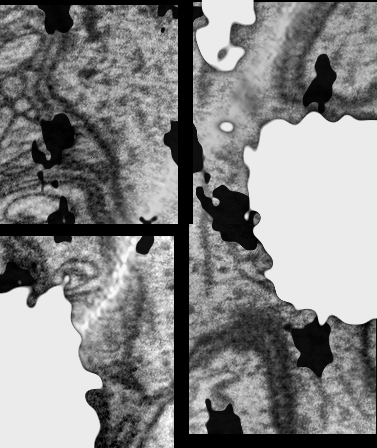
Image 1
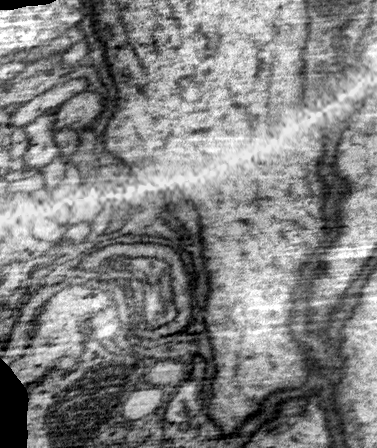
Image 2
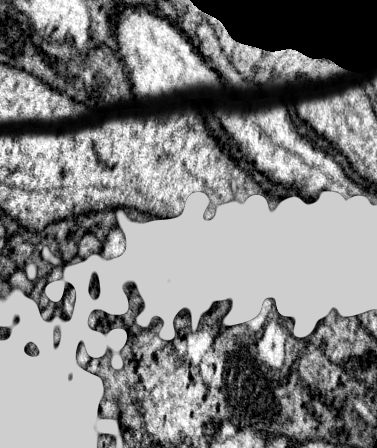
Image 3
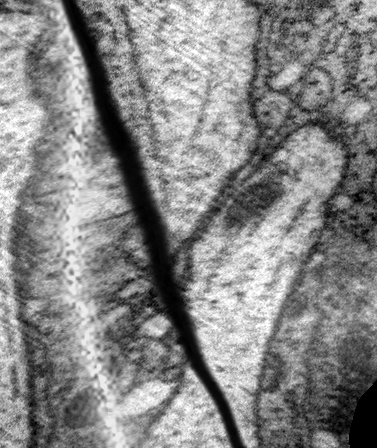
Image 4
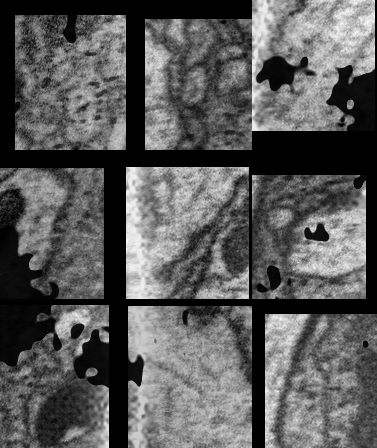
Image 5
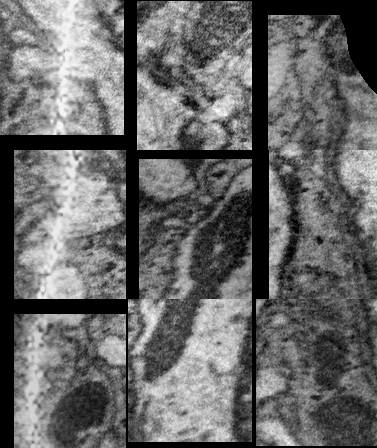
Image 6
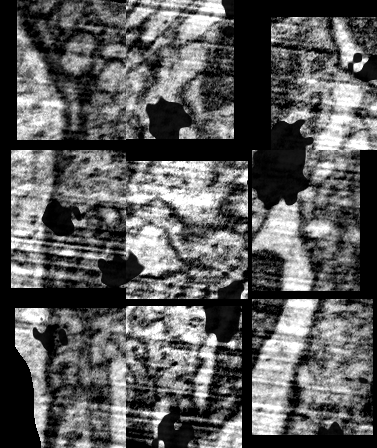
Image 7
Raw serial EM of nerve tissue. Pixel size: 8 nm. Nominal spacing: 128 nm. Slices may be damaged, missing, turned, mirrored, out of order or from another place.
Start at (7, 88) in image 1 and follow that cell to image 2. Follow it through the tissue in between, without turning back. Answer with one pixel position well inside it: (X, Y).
(67, 139)

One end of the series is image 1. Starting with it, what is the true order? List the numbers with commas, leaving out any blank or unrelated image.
1, 2, 3, 4, 5, 6, 7

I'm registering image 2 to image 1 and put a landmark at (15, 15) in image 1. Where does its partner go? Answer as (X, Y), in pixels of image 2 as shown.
(65, 78)

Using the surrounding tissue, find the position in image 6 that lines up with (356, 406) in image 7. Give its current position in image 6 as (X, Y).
(293, 380)

